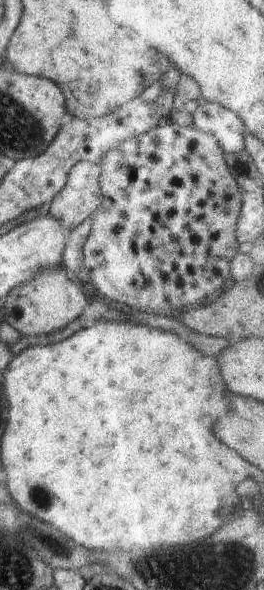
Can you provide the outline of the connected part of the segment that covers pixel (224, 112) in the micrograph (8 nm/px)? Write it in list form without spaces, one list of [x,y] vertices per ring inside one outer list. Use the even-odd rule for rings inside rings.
[[[206,102],[195,109],[193,124],[196,131],[211,133],[225,153],[236,153],[245,149],[247,129],[244,122],[223,105]]]

